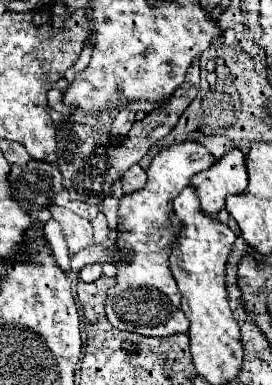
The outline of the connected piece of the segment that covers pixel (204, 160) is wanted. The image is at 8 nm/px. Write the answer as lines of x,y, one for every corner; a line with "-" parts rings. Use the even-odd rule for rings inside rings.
197,142
173,144
173,146
161,150
159,154
153,156
151,166
147,168
145,186
141,190
133,192
133,194
125,194
119,200
121,222
119,222
119,228
117,228
117,252
119,252
121,258
115,262
115,266
117,266
117,276
115,276
117,284
109,288
107,302
105,302
107,320
115,328
137,332
137,334
143,334
143,336
173,336
173,334
179,334
179,332
187,332
189,320
181,310
179,288
177,288
177,284
171,276
171,270
169,270
169,244
179,232
179,220
173,214
173,198
185,186
189,186
191,176
209,168
209,164
213,164
213,156
207,152
205,146
201,146

